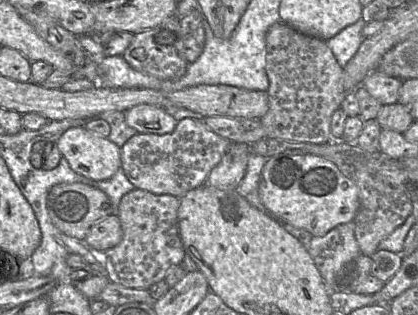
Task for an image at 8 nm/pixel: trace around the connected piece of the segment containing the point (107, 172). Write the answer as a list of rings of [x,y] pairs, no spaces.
[[[84,125],[66,130],[57,145],[70,167],[92,180],[107,180],[121,168],[121,148]]]

